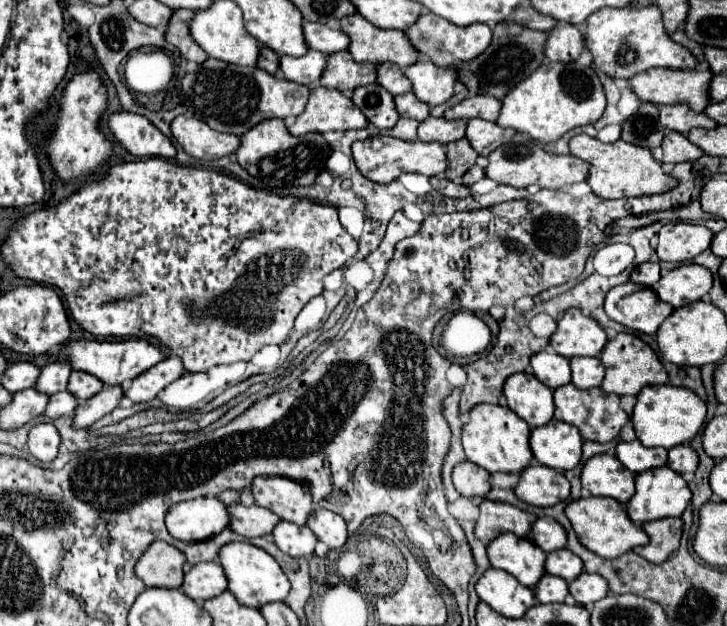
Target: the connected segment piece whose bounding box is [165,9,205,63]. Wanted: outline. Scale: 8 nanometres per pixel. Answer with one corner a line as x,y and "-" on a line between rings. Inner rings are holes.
177,9
173,11
169,25
165,29
165,41
171,43
173,47
179,49
179,53
187,59
187,61
195,61
195,63
203,63
205,59
205,51
201,47
197,47
189,35
189,21
193,17
193,11
189,9

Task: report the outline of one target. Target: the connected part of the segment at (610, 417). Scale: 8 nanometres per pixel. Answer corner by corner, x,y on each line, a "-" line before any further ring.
569,383
569,385
563,385
563,387
555,389
553,397
555,397
555,419
575,425
581,431
581,435
585,439
591,439
591,441
607,443
607,441
615,439
619,435
621,427
629,421
627,413
619,405
619,397
617,395
607,395
599,387
581,391
581,389
577,389

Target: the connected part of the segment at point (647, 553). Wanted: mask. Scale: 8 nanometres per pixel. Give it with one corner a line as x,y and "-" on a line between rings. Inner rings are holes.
671,517
647,521
643,523
643,531
649,535
649,543
643,547
635,547
633,551
651,563
663,563
673,551
679,549
683,521

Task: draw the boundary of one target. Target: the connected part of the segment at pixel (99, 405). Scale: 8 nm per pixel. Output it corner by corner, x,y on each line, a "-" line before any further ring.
109,387
109,389
103,389
99,395
79,403
73,415
73,427
75,429
91,427
103,415
111,413
119,405
121,397
123,397
123,387

